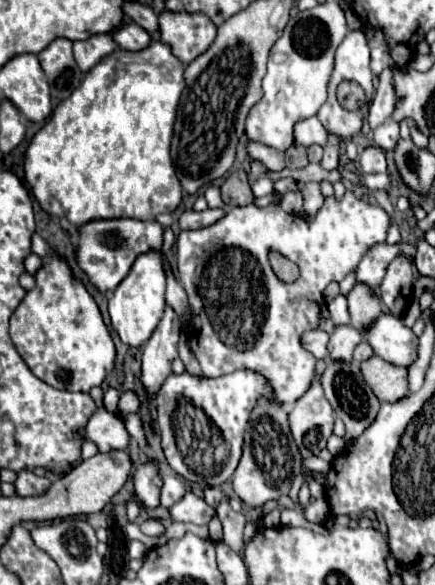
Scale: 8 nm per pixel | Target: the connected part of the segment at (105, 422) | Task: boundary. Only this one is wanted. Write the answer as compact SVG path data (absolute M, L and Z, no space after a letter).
M97 407L89 417L87 425L79 431L83 441L91 441L97 445L99 453L107 451L129 451L129 433L125 429L123 419L117 413L107 411L105 407Z

